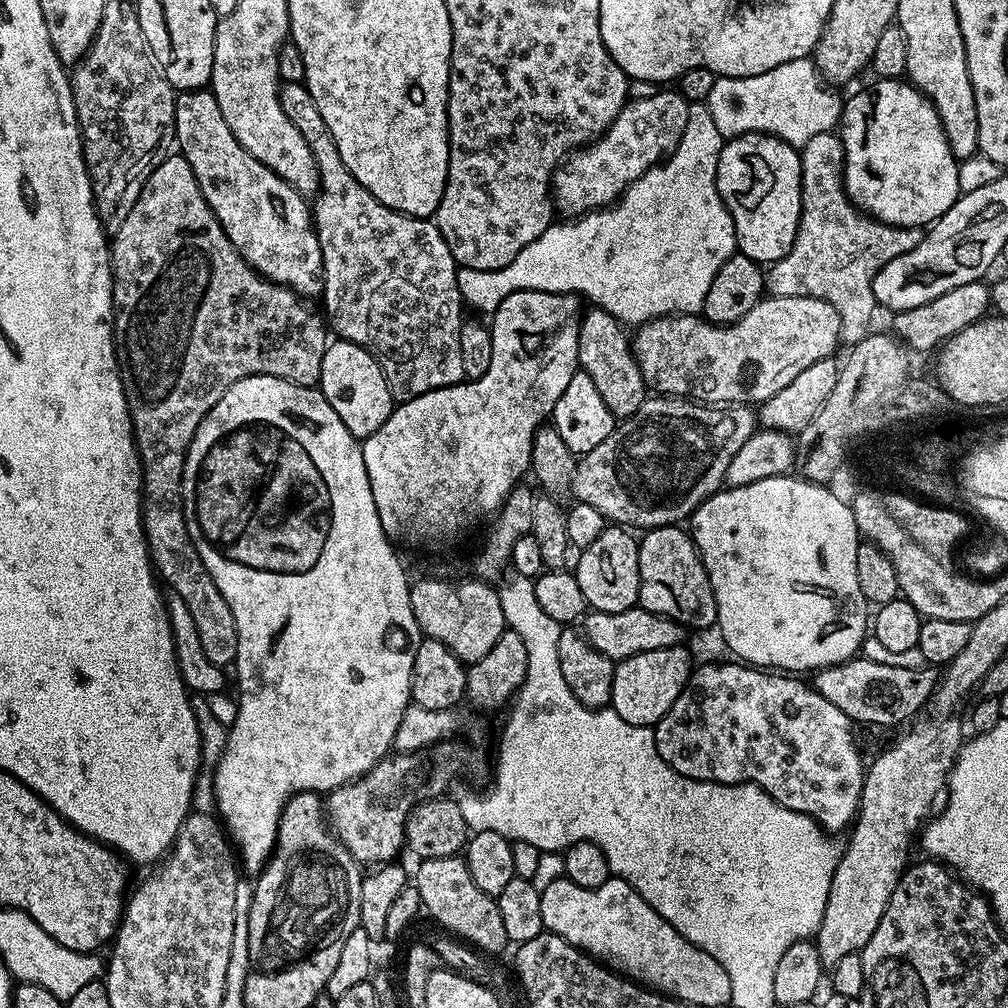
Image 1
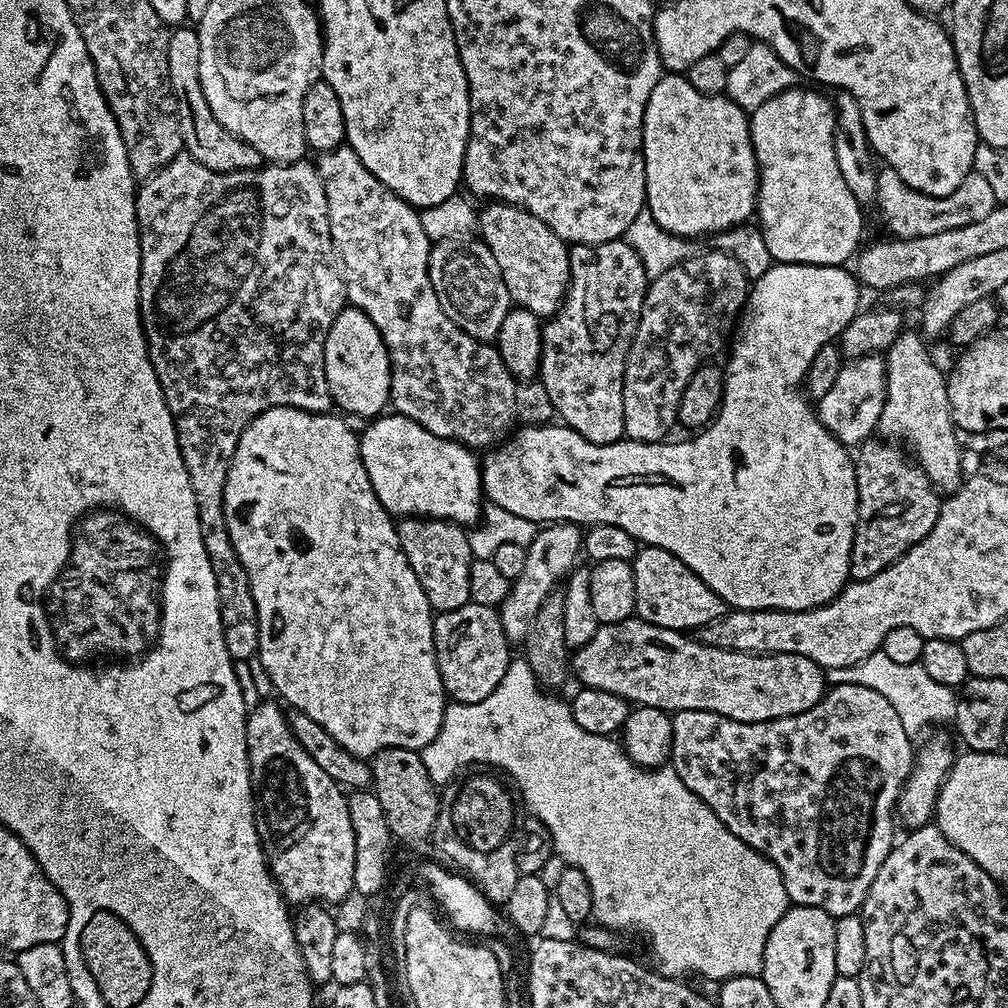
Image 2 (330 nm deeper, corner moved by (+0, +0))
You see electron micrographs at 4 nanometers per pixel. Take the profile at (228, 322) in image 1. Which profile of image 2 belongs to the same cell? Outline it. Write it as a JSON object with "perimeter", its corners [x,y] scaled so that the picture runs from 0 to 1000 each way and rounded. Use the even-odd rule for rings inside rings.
{"perimeter":[[[180,153],[174,155],[164,167],[142,180],[135,191],[135,219],[139,229],[139,318],[143,324],[147,354],[153,363],[153,371],[157,371],[157,379],[161,383],[165,403],[171,407],[171,412],[175,415],[175,434],[196,502],[196,522],[200,522],[200,538],[204,542],[204,550],[208,554],[208,562],[216,577],[220,629],[224,633],[224,645],[234,657],[246,655],[249,651],[251,654],[257,648],[258,626],[256,625],[256,605],[252,601],[252,589],[248,585],[246,570],[232,546],[232,538],[228,538],[228,530],[224,524],[222,487],[224,470],[228,466],[232,446],[240,435],[240,427],[244,427],[247,419],[264,407],[299,405],[305,409],[324,410],[331,401],[329,388],[323,379],[321,344],[331,315],[343,302],[341,289],[343,271],[333,252],[333,245],[327,232],[323,188],[319,185],[316,166],[313,162],[306,162],[305,158],[293,159],[291,163],[266,161],[256,167],[245,167],[235,171],[213,171],[200,165],[200,161],[196,161],[191,155]]]}

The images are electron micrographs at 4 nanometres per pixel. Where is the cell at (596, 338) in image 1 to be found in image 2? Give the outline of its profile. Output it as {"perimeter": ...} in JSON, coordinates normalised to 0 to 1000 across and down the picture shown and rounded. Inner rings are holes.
{"perimeter":[[[484,200],[474,210],[474,234],[494,259],[507,301],[526,312],[543,315],[556,307],[565,276],[564,243],[538,216],[530,216],[512,202]]]}

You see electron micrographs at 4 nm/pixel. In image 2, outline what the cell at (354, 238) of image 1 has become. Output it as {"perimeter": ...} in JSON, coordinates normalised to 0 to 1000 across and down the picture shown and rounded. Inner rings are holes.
{"perimeter":[[[349,147],[325,148],[316,156],[315,166],[323,188],[327,232],[344,271],[341,280],[344,301],[358,306],[363,315],[371,319],[385,348],[385,361],[389,364],[388,404],[427,427],[427,431],[453,437],[469,446],[487,446],[499,440],[514,421],[511,407],[514,378],[506,371],[502,359],[498,359],[495,344],[460,330],[438,308],[425,271],[430,239],[419,228],[417,210],[375,181]]]}

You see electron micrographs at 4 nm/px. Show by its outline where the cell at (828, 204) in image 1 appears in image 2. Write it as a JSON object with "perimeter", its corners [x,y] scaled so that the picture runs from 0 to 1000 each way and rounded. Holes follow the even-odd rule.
{"perimeter":[[[877,165],[869,173],[869,202],[873,210],[877,213],[877,218],[881,221],[881,226],[886,235],[898,238],[899,236],[915,236],[919,232],[935,232],[935,228],[946,228],[954,224],[962,224],[962,220],[970,220],[982,212],[982,208],[988,206],[990,199],[986,196],[986,191],[982,188],[982,184],[974,178],[974,173],[963,170],[958,177],[954,177],[954,185],[938,194],[920,194],[895,181],[886,167]]]}

